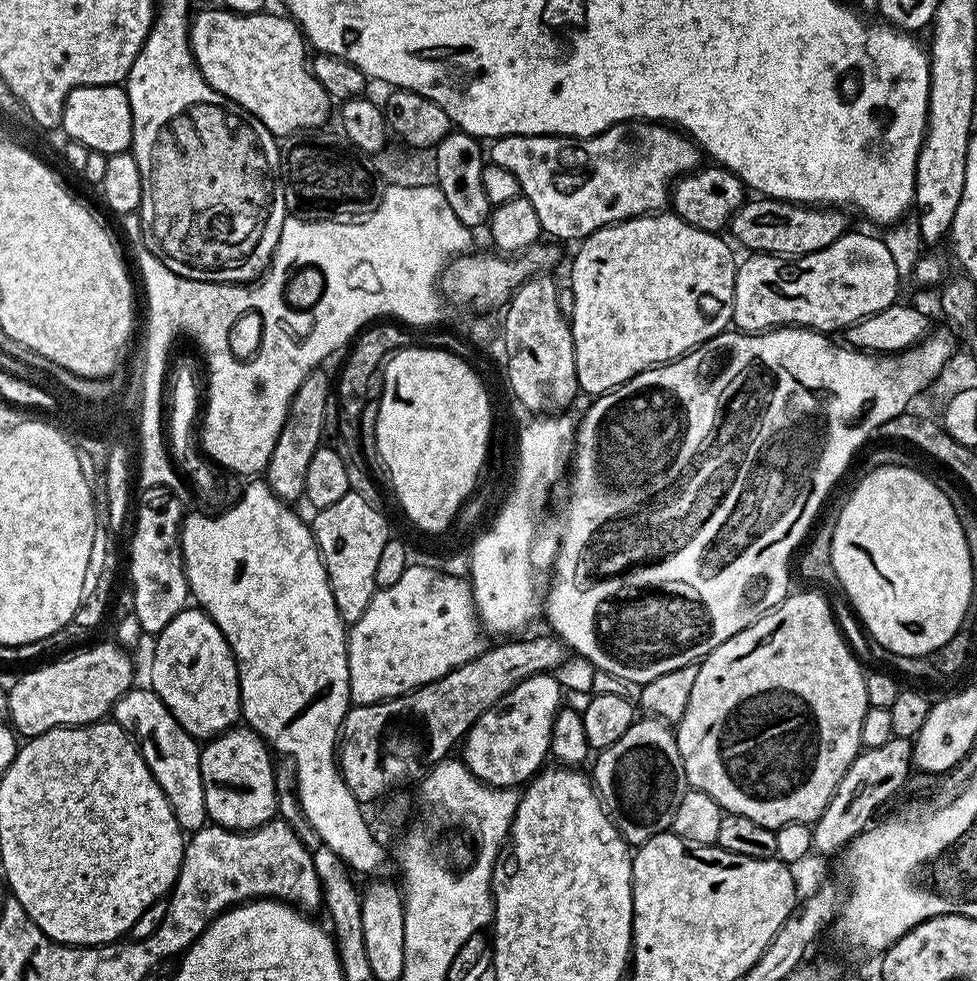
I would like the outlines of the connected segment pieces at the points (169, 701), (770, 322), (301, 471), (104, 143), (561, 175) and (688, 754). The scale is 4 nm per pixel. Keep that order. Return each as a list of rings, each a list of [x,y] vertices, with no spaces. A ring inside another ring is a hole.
[[[188,606],[158,633],[156,640],[151,689],[158,694],[158,698],[162,698],[162,702],[170,710],[170,714],[174,714],[182,730],[196,737],[197,741],[207,742],[233,727],[242,716],[240,673],[236,670],[236,660],[232,657],[230,646],[216,623],[199,607]]]
[[[855,230],[845,232],[830,246],[814,254],[795,258],[752,254],[747,258],[749,260],[745,264],[743,261],[736,270],[732,307],[732,324],[741,332],[756,333],[773,326],[796,325],[816,332],[836,334],[832,332],[839,328],[840,331],[847,330],[862,318],[878,314],[878,310],[886,310],[886,306],[897,303],[896,291],[902,284],[902,277],[898,270],[894,270],[894,258],[890,258],[890,250],[886,250],[883,239],[879,235],[867,236]]]
[[[324,370],[311,372],[298,386],[292,404],[288,407],[286,422],[282,426],[282,434],[278,434],[278,442],[274,446],[274,454],[270,454],[270,462],[266,469],[266,482],[272,487],[275,496],[285,502],[299,501],[304,495],[306,486],[306,470],[310,467],[310,458],[314,458],[314,450],[322,447],[324,436],[324,419],[326,406],[330,403],[330,380]]]
[[[114,84],[75,88],[64,103],[62,132],[68,135],[69,141],[84,143],[85,149],[103,152],[107,157],[115,152],[129,151],[132,147],[132,111],[127,91]]]
[[[627,120],[610,126],[596,136],[502,136],[491,141],[491,163],[510,170],[518,178],[521,193],[538,214],[541,233],[548,232],[553,241],[579,242],[598,229],[635,216],[660,214],[669,207],[670,193],[681,176],[701,167],[701,149],[683,131],[663,122]]]
[[[793,591],[772,612],[768,612],[758,622],[746,626],[734,638],[722,642],[709,656],[698,664],[698,679],[694,681],[694,690],[690,690],[690,702],[686,702],[686,714],[675,725],[674,731],[678,750],[682,754],[682,762],[686,770],[687,787],[689,789],[710,794],[714,802],[725,813],[742,814],[742,818],[750,818],[758,822],[758,826],[766,826],[773,830],[786,826],[790,822],[812,824],[826,810],[838,782],[850,770],[854,758],[862,750],[862,718],[868,713],[868,695],[866,694],[866,672],[860,669],[858,661],[852,657],[848,644],[842,633],[836,629],[836,620],[832,617],[832,608],[819,596],[819,591]]]

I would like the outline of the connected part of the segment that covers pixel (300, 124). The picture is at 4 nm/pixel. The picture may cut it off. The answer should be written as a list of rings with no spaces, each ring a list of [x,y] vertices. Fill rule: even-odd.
[[[223,6],[197,11],[190,21],[189,40],[201,74],[215,92],[242,106],[258,118],[277,138],[287,138],[297,132],[316,130],[328,120],[330,101],[326,90],[314,78],[309,57],[304,57],[306,37],[300,25],[287,15],[275,16],[271,10],[263,12],[233,12]]]

